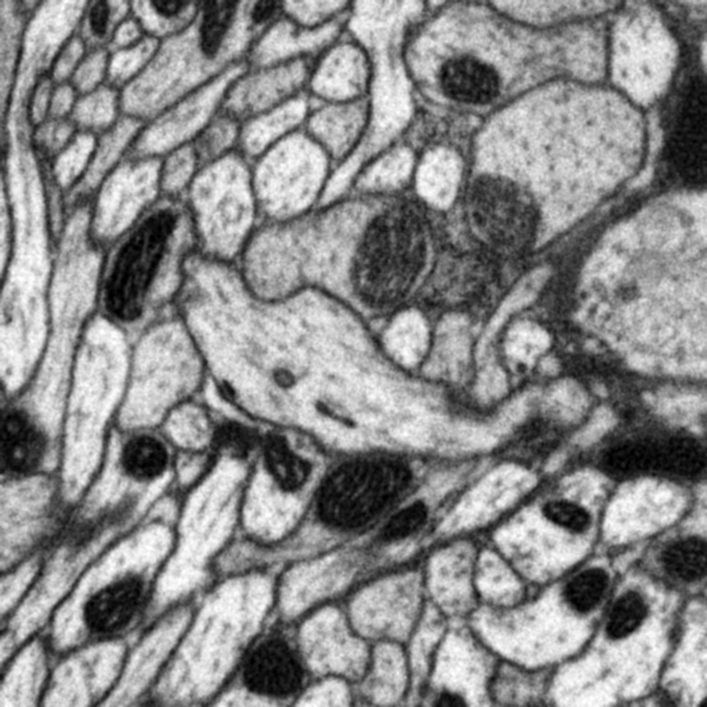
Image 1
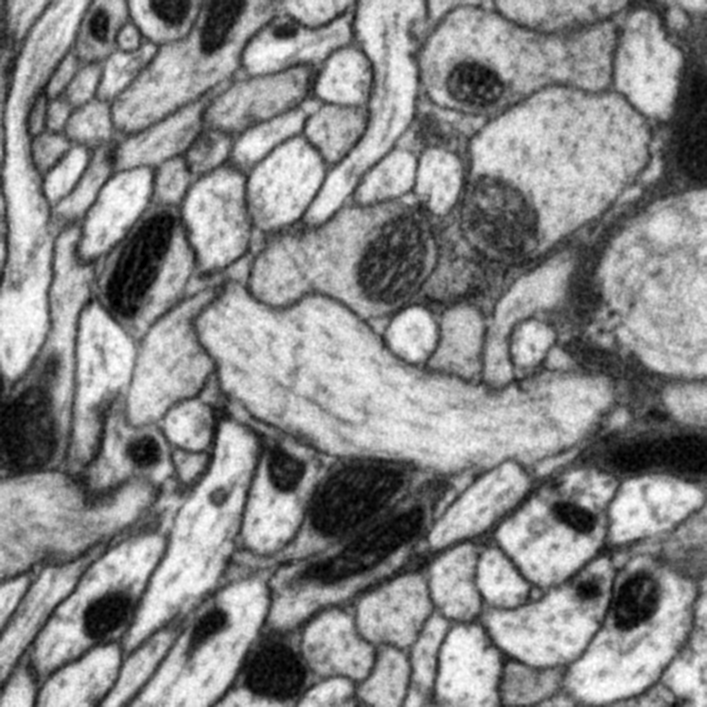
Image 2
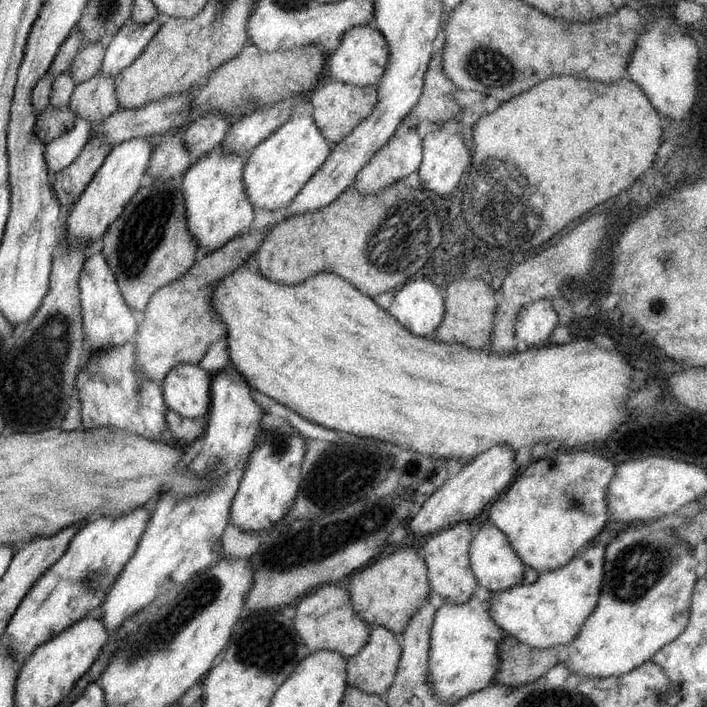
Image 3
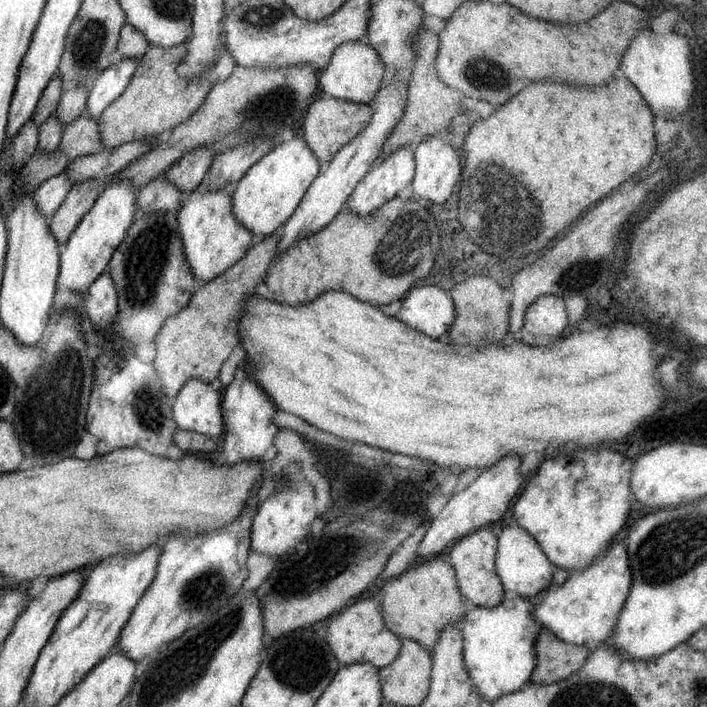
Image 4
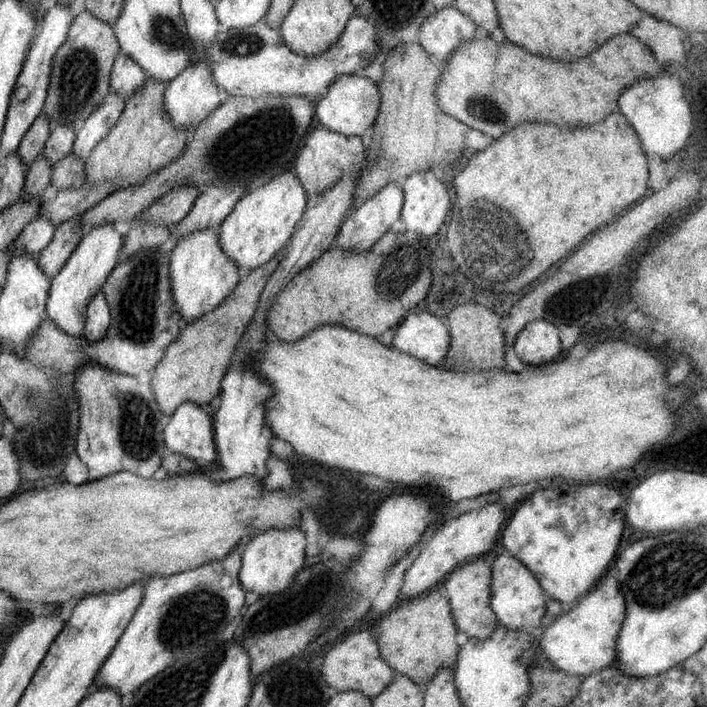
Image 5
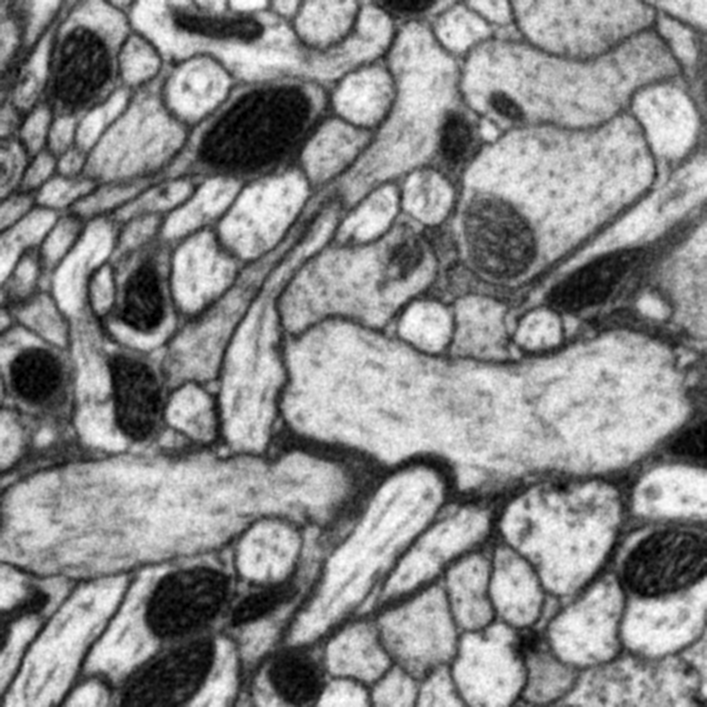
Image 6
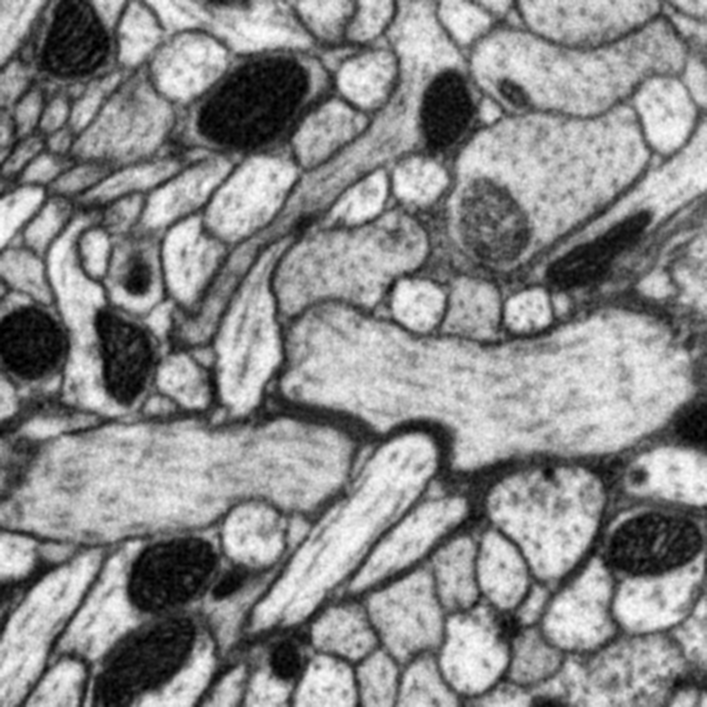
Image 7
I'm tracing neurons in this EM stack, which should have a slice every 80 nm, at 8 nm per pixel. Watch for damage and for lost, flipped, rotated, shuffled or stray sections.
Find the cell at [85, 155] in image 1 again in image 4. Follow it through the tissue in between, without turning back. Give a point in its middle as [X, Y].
[52, 194]

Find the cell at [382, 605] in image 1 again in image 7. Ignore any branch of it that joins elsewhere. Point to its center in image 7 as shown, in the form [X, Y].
[408, 616]

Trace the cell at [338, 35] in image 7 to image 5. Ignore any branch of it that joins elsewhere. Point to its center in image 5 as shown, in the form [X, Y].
[314, 22]

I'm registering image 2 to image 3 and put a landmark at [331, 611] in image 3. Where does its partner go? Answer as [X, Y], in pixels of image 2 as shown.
[342, 638]

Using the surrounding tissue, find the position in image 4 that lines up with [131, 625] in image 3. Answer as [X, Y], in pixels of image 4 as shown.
[160, 651]

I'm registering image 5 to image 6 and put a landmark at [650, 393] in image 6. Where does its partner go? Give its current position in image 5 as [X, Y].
[650, 398]

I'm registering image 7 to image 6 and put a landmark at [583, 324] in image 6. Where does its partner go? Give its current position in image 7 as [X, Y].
[573, 307]

